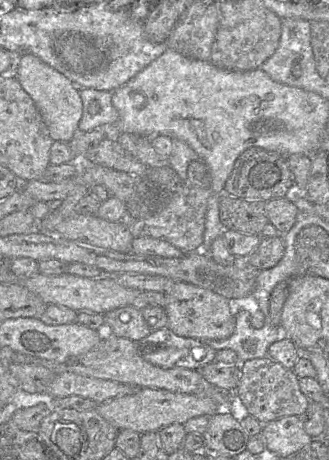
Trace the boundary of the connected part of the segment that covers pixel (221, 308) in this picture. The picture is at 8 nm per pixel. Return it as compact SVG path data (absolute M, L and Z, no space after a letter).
M173 281L171 289L164 294L167 328L174 334L192 339L224 340L234 333L235 315L231 311L229 300L223 296L182 281Z

